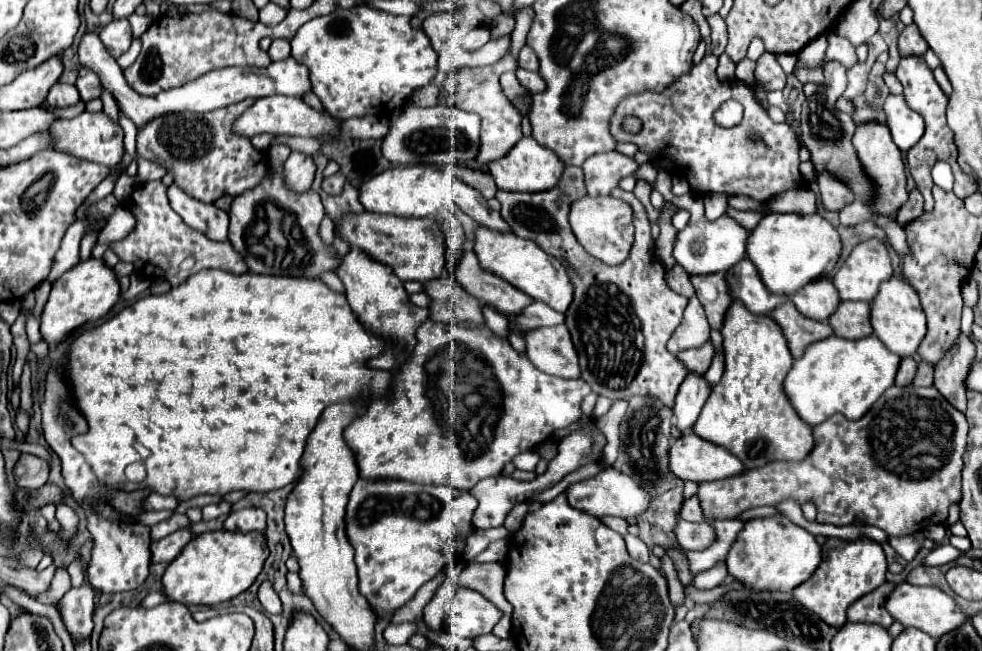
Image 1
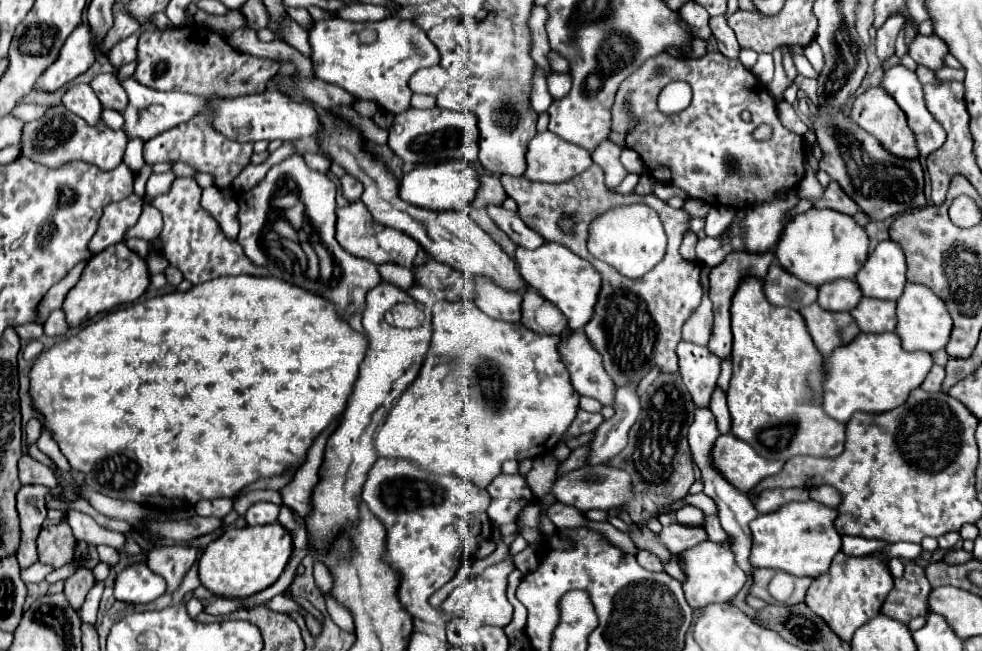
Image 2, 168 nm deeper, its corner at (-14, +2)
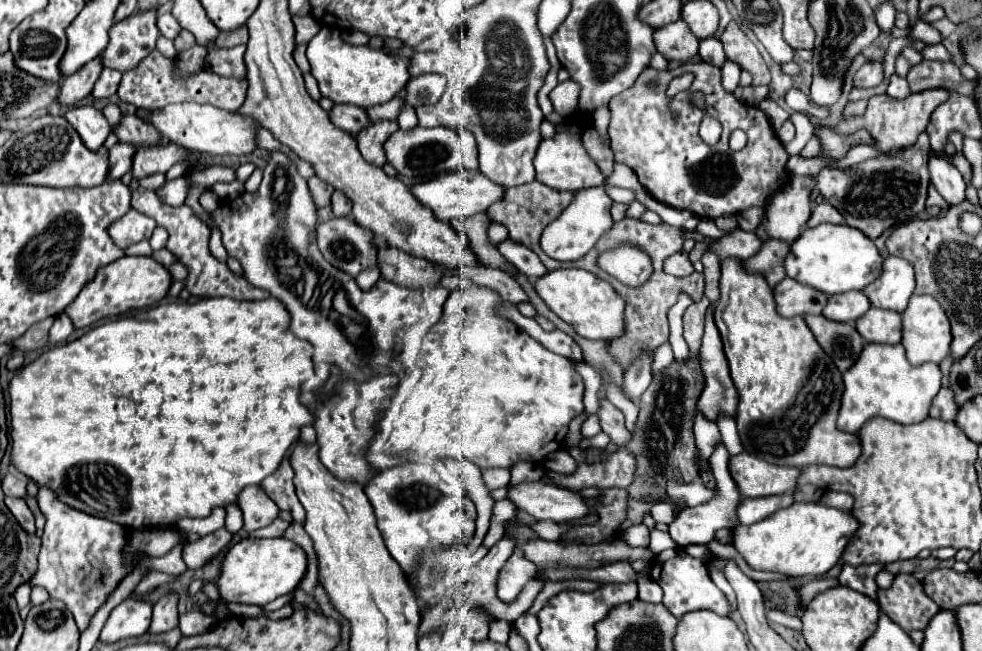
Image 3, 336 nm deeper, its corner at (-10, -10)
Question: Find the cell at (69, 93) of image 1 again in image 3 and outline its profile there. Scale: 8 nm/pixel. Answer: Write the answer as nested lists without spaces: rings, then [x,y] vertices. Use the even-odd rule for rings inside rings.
[[[74,107],[66,113],[66,121],[78,131],[82,143],[90,151],[98,151],[110,133],[104,113],[96,107]]]

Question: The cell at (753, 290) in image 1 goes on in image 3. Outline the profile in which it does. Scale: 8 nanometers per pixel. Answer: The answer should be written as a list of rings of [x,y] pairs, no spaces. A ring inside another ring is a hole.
[[[786,277],[782,283],[778,283],[774,287],[774,297],[778,303],[778,311],[784,317],[794,317],[794,315],[820,315],[828,297],[826,293],[810,287],[810,285],[802,285],[790,277]]]

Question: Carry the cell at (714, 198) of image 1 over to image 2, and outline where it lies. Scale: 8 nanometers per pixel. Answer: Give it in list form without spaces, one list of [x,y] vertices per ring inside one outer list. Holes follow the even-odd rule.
[[[714,205],[706,217],[706,235],[716,237],[718,233],[724,233],[728,229],[728,225],[734,221],[736,217],[736,209],[734,207],[726,207],[726,205]]]

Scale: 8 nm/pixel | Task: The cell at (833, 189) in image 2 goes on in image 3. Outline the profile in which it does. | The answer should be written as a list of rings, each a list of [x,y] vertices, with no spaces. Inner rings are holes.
[[[822,201],[814,207],[814,213],[808,221],[808,227],[816,227],[820,223],[844,223],[844,217],[840,217],[840,213],[828,201]]]

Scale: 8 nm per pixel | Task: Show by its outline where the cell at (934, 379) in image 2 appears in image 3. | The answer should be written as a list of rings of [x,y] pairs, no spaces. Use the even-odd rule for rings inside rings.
[[[942,387],[940,393],[936,395],[936,401],[932,403],[932,417],[944,421],[956,421],[956,413],[958,413],[958,405],[954,401],[952,389]]]

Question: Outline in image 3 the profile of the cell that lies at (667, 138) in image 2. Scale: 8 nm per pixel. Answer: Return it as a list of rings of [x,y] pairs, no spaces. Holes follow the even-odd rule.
[[[700,61],[682,63],[670,71],[646,69],[642,81],[636,79],[630,89],[612,97],[610,111],[612,121],[608,135],[616,163],[628,165],[660,203],[674,209],[686,209],[702,219],[742,213],[748,207],[764,207],[766,199],[788,181],[788,153],[774,135],[768,117],[758,107],[736,101],[736,97],[720,85],[720,69],[714,65]],[[682,73],[692,73],[694,81],[688,91],[668,101],[666,87]],[[648,83],[656,83],[656,87],[652,89]],[[692,91],[704,93],[708,113],[722,123],[722,137],[716,145],[706,145],[698,135],[702,111],[690,103]],[[672,113],[676,113],[676,117],[672,117]],[[734,129],[742,129],[748,135],[748,143],[740,151],[728,147],[728,137]]]

